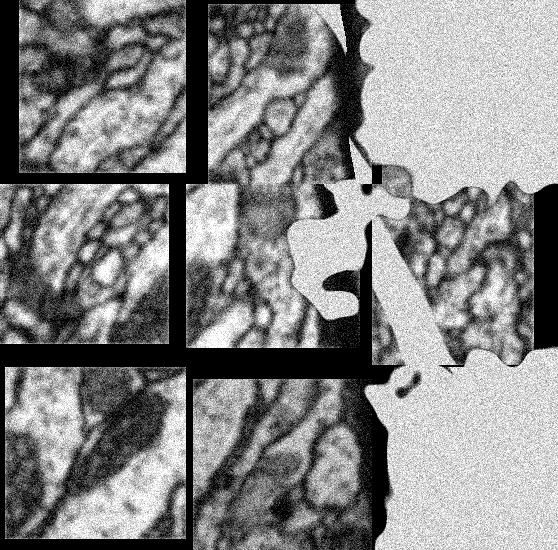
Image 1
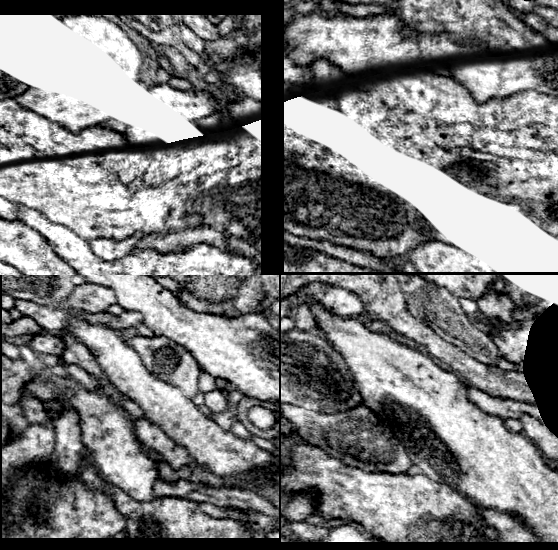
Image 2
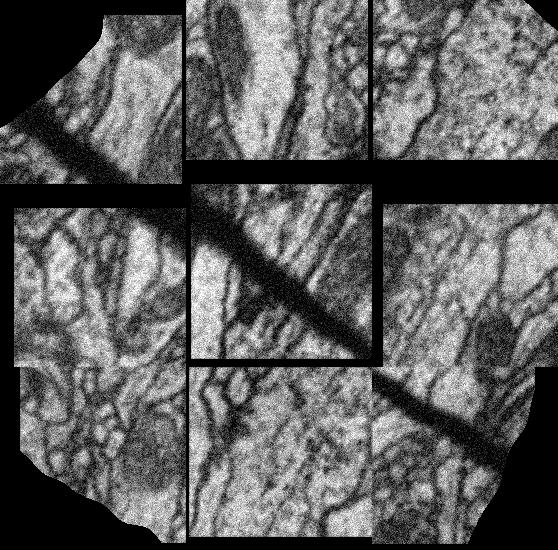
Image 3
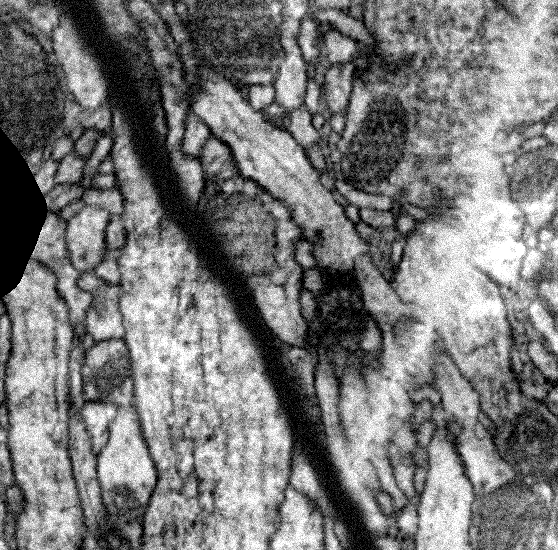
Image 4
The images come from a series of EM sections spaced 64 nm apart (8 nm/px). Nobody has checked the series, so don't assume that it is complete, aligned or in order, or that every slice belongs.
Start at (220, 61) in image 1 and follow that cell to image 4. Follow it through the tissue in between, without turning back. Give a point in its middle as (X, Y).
(339, 77)

